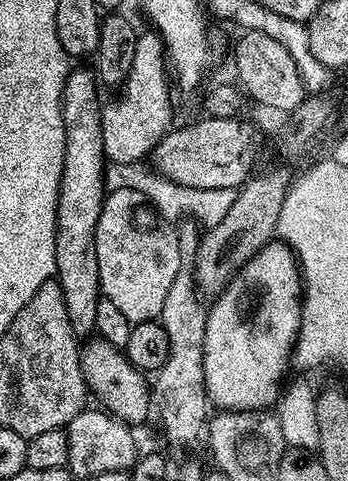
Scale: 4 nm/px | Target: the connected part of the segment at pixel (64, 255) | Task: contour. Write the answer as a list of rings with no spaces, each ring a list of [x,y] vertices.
[[[73,68],[63,87],[63,125],[66,129],[66,157],[63,175],[56,196],[57,209],[55,253],[56,280],[65,298],[70,327],[77,340],[86,341],[96,332],[98,301],[101,298],[98,281],[96,231],[101,206],[104,203],[104,142],[102,141],[100,90],[93,70]]]

